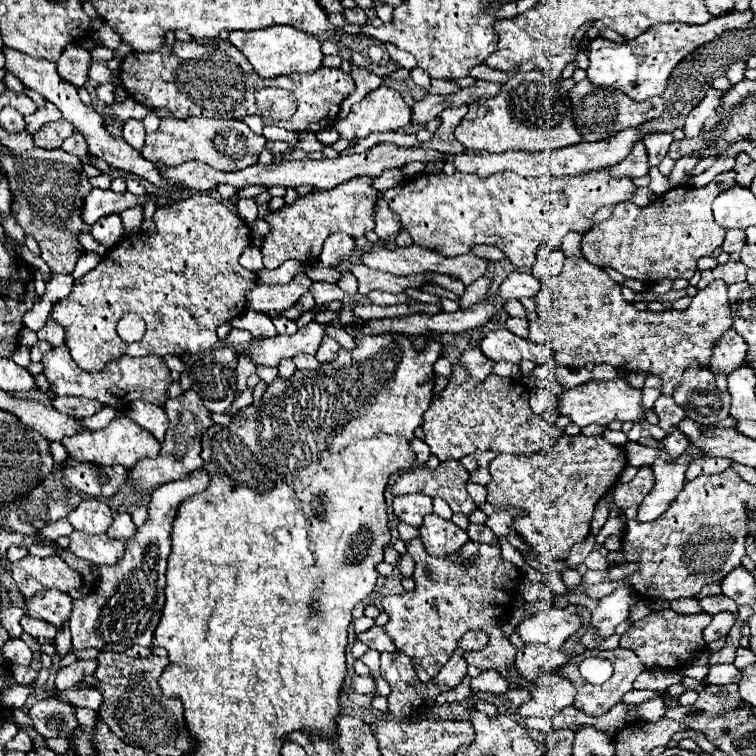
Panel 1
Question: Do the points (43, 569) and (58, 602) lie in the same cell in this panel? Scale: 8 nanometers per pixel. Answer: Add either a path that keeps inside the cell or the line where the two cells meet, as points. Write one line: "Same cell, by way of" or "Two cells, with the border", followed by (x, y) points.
Two cells, with the border (25, 599), (33, 598), (34, 596), (36, 596), (36, 594), (39, 594), (40, 592), (49, 589), (58, 589), (60, 590), (60, 592), (68, 593)

